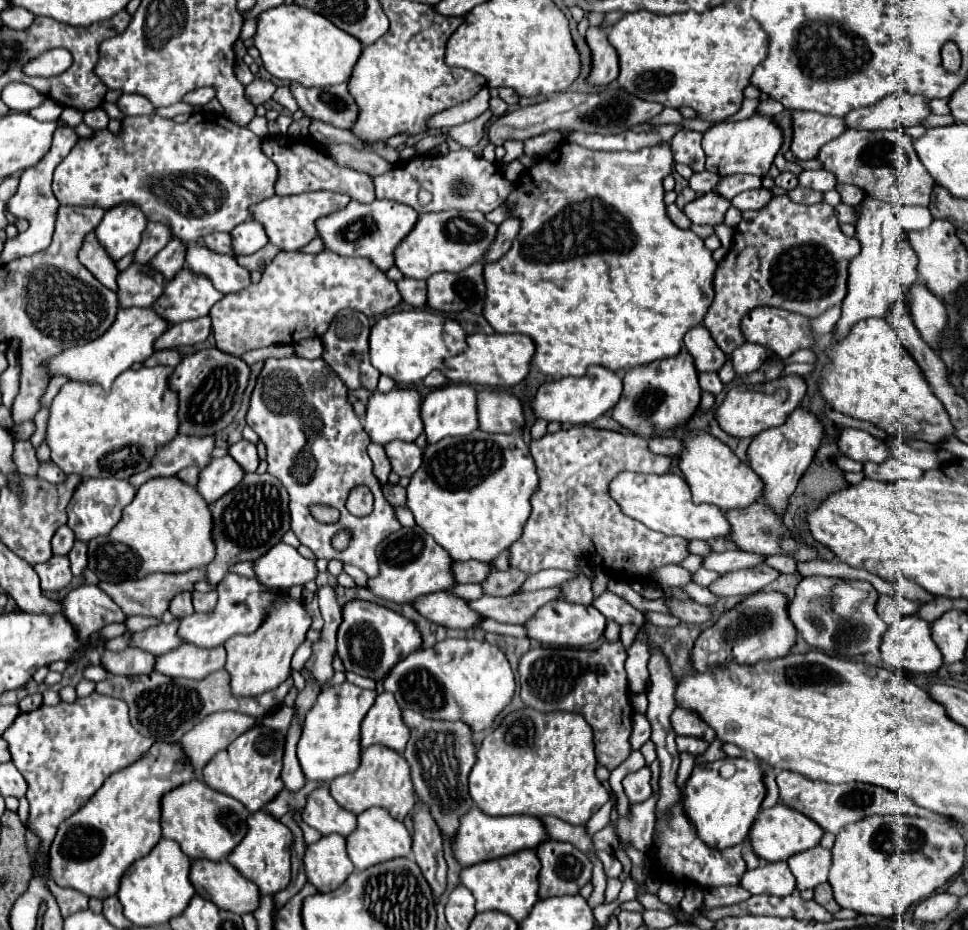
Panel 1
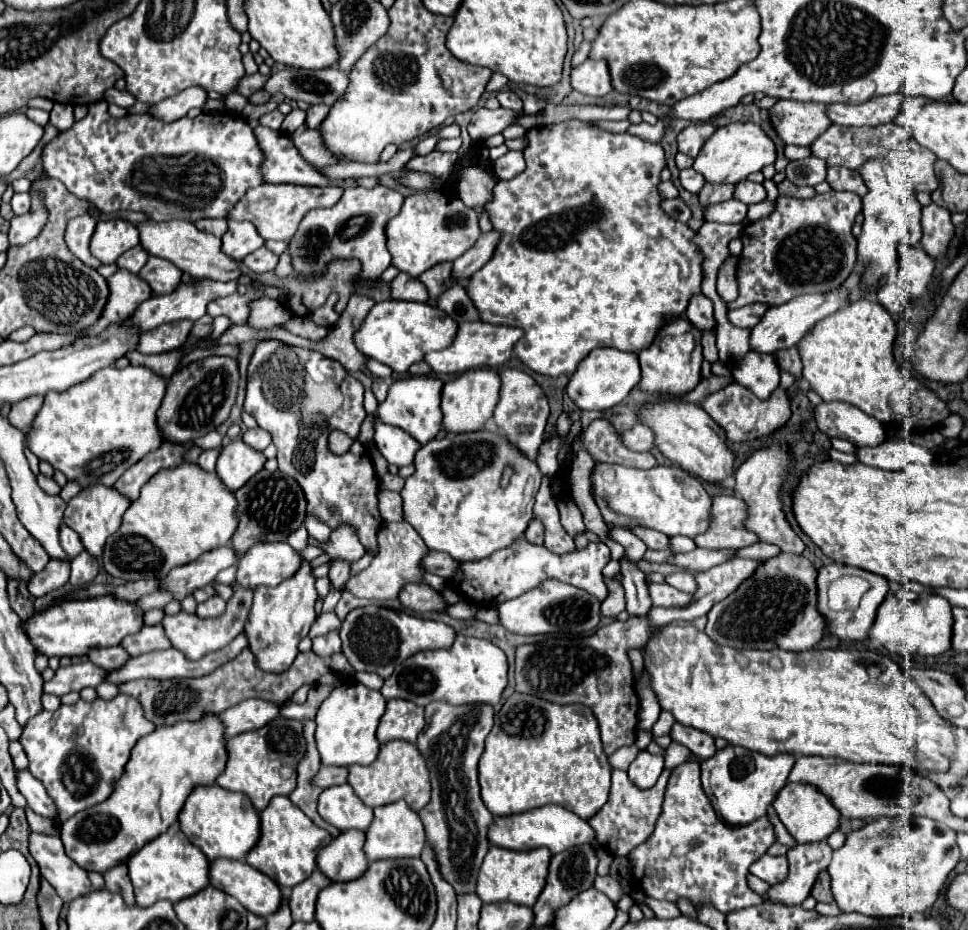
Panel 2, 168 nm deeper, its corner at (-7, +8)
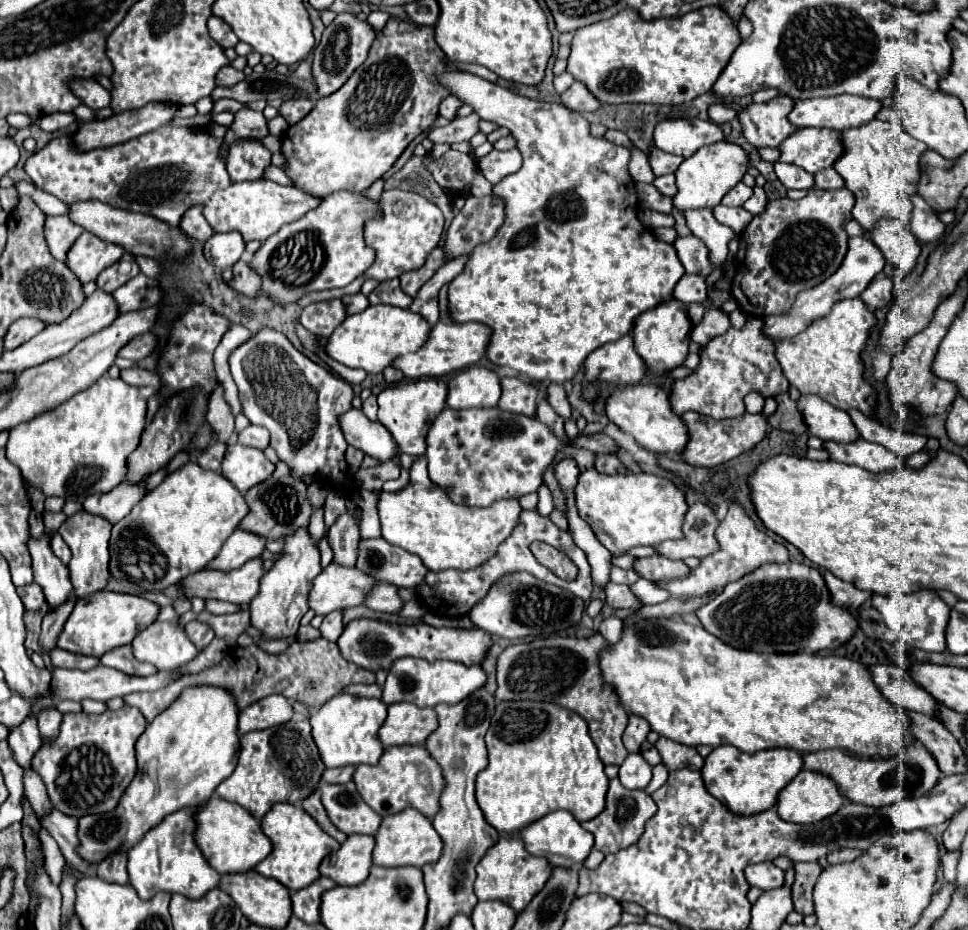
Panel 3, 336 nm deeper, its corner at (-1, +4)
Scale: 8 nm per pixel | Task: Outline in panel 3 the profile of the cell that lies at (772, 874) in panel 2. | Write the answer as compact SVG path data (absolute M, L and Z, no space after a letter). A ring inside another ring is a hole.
M771 861L749 865L745 869L745 877L747 877L749 885L755 885L759 889L773 889L773 887L779 887L785 883L785 871L775 867Z

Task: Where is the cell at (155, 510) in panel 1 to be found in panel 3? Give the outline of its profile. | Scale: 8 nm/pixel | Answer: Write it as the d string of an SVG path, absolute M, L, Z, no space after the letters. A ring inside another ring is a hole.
M195 461L179 467L169 473L161 485L151 489L127 517L113 525L111 541L109 541L109 571L115 579L143 579L147 591L163 591L165 587L181 581L183 577L201 571L223 547L227 537L235 531L239 521L247 515L247 503L243 495L221 475L215 471L201 469Z

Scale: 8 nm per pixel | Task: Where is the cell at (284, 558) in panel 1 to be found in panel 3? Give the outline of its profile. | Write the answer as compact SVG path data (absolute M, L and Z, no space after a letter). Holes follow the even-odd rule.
M255 557L231 573L199 571L191 577L185 577L181 583L189 597L211 597L241 605L249 603L259 593L259 581L263 575L263 557Z

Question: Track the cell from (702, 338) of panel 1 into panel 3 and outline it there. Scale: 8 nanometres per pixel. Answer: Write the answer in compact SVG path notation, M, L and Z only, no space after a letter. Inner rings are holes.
M683 275L679 285L675 287L673 297L685 305L691 303L705 303L707 301L707 283L703 277L691 277Z

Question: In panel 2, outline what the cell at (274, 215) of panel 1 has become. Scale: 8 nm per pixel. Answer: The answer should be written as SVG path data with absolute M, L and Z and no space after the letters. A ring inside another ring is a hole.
M257 185L253 189L247 189L245 197L229 209L227 219L235 221L251 221L257 227L257 233L263 239L275 239L275 241L289 241L303 215L315 207L333 207L343 195L341 187L303 187L303 185Z

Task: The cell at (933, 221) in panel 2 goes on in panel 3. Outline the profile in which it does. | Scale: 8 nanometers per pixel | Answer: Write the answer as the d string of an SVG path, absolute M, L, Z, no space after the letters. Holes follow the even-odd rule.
M913 195L913 217L911 217L911 233L921 241L921 243L931 243L937 241L945 233L945 225L937 217L937 213L919 197Z

